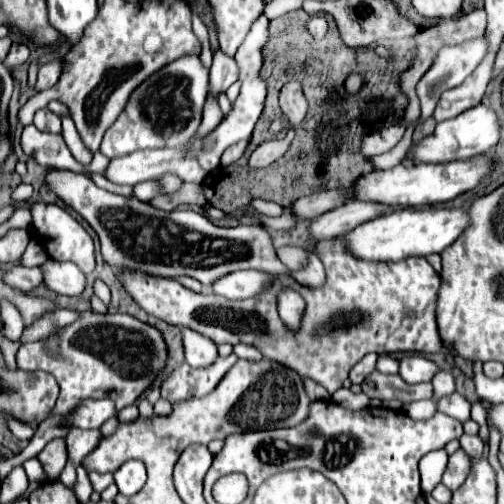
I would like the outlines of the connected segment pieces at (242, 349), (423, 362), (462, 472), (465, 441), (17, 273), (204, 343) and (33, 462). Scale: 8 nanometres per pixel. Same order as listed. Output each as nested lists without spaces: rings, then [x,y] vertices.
[[[238,343],[238,345],[234,345],[234,353],[240,357],[240,359],[262,359],[262,355],[254,349],[254,347],[250,347],[250,345],[242,345],[242,343]]]
[[[422,354],[400,357],[400,377],[406,383],[430,383],[440,367]]]
[[[456,451],[454,455],[450,455],[450,461],[448,461],[448,467],[444,471],[442,483],[450,491],[456,491],[466,481],[468,471],[470,471],[470,457],[464,451]]]
[[[464,433],[460,437],[460,445],[468,455],[482,455],[482,451],[484,451],[484,443],[482,443],[482,439],[478,435],[466,435]]]
[[[12,267],[6,271],[4,281],[8,281],[8,285],[12,287],[20,287],[22,291],[34,291],[36,287],[40,287],[44,283],[44,273],[40,267]]]
[[[188,327],[182,329],[182,345],[184,345],[184,359],[192,367],[206,367],[208,363],[212,363],[212,359],[218,357],[216,343]]]
[[[31,458],[23,463],[23,468],[30,482],[45,482],[48,477],[37,458]]]

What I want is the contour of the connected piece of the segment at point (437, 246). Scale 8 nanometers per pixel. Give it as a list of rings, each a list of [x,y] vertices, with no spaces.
[[[426,207],[426,209],[398,209],[388,215],[380,215],[368,223],[362,223],[354,231],[346,235],[348,249],[356,257],[372,259],[372,261],[400,261],[414,255],[430,255],[430,253],[442,253],[446,247],[450,247],[466,229],[470,227],[470,213],[466,207]]]

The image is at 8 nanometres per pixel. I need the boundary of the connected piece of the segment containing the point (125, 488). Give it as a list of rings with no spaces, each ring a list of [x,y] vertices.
[[[126,461],[116,473],[114,473],[116,485],[122,495],[136,495],[144,483],[146,483],[146,467],[140,461]]]

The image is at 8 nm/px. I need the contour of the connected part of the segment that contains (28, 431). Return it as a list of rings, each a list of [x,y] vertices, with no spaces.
[[[6,419],[6,421],[8,421],[10,431],[12,431],[18,439],[22,439],[22,441],[30,441],[30,439],[34,437],[34,429],[32,429],[30,425],[24,425],[24,423],[14,421],[14,419]]]

